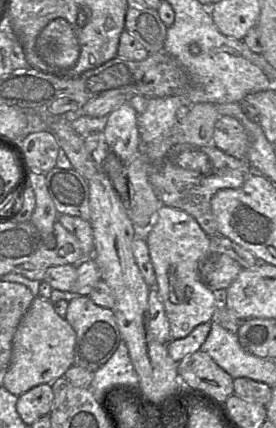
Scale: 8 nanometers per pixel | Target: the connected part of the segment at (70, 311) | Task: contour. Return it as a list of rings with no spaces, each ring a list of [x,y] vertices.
[[[70,295],[65,320],[76,333],[73,365],[91,372],[97,371],[115,353],[121,341],[112,309],[96,305],[89,296]]]

